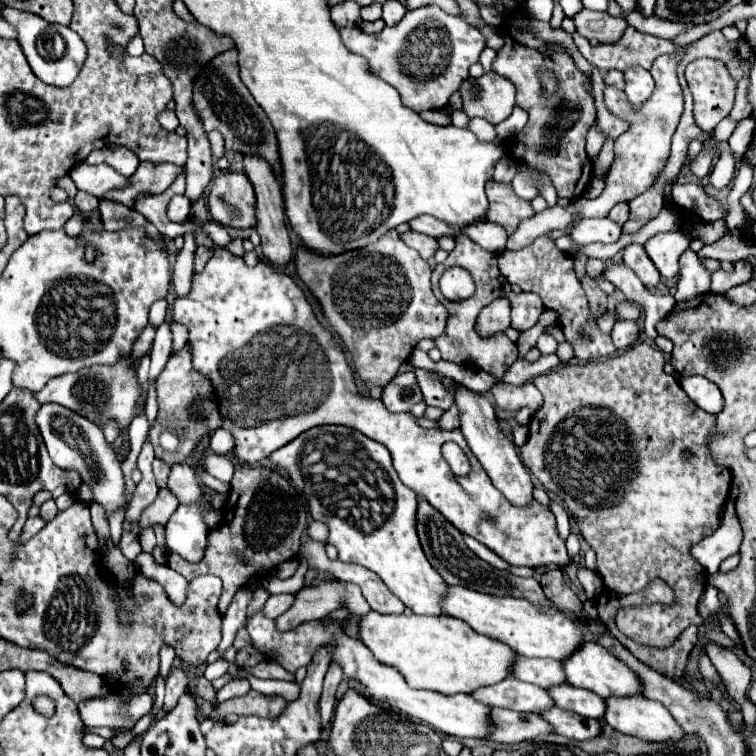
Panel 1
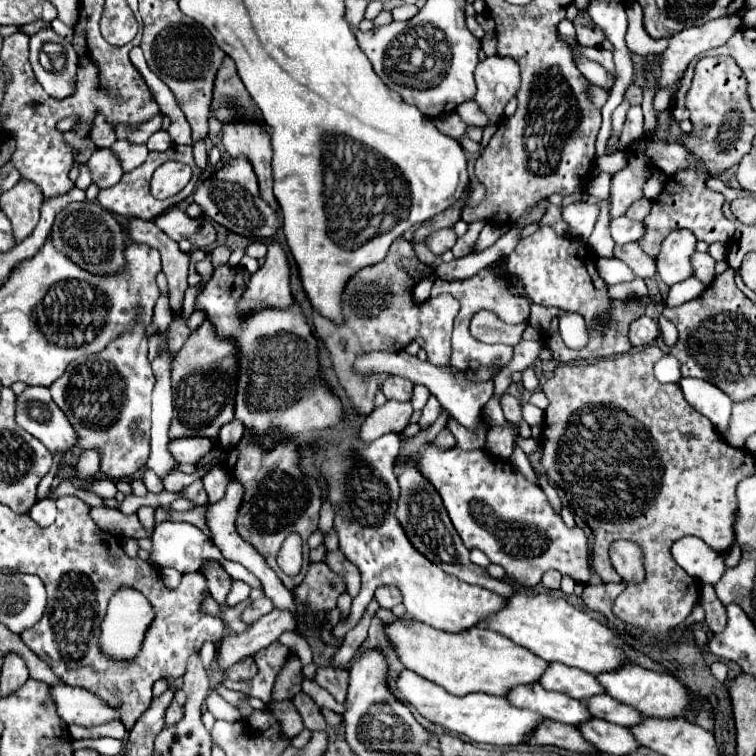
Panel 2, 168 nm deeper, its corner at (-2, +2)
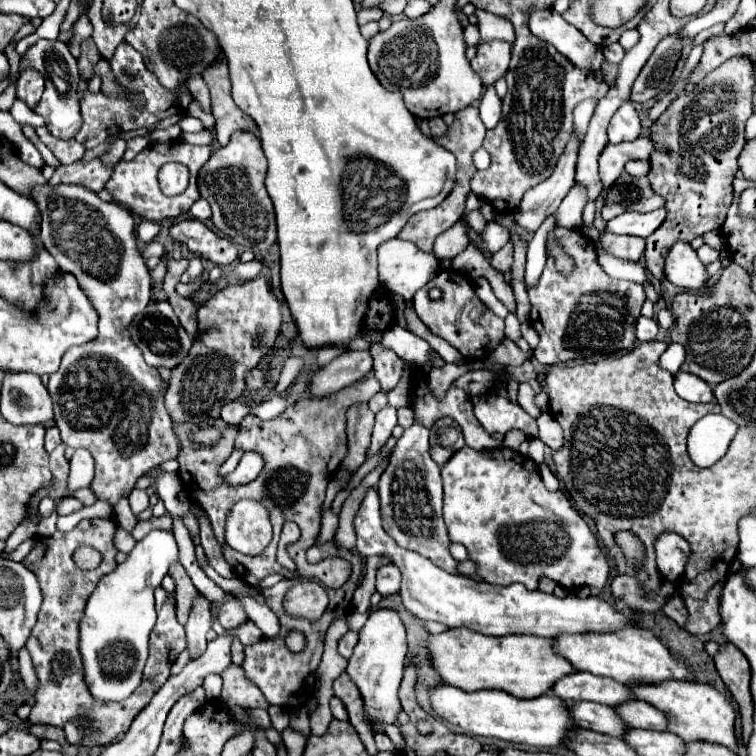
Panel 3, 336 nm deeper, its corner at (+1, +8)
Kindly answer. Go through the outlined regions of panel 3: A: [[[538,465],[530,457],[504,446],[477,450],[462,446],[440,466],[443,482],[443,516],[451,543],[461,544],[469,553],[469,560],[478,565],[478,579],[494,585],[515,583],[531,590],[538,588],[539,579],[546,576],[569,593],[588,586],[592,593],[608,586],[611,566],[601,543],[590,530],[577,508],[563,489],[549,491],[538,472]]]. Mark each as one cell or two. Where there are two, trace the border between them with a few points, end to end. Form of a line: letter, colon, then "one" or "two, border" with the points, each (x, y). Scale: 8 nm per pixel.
A: one

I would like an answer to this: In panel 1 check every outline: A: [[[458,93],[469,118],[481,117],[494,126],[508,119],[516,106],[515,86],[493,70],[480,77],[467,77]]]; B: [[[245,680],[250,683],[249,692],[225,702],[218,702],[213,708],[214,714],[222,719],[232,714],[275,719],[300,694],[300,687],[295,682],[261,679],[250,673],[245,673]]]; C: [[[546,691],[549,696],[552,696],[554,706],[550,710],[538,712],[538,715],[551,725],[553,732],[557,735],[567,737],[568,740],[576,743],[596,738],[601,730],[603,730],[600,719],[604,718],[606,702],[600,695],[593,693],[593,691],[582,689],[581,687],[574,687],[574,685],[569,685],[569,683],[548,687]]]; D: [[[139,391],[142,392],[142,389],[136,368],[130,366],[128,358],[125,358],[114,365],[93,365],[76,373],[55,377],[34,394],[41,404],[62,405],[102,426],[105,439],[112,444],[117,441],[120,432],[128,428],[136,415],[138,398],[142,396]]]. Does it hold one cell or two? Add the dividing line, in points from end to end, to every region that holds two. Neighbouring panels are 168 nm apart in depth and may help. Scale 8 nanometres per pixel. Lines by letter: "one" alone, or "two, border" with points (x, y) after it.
A: one
B: two, border (251, 689), (253, 688), (264, 694), (278, 694), (290, 701)
C: two, border (554, 706), (574, 710), (578, 714), (599, 720)
D: two, border (102, 426), (109, 418), (113, 418), (120, 431)

